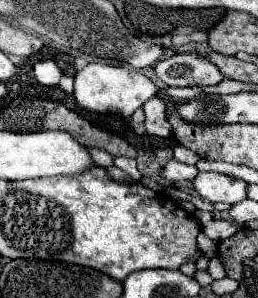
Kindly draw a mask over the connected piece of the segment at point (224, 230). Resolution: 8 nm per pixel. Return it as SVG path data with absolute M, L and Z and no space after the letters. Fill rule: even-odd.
M210 219L206 225L202 225L202 231L212 239L212 241L224 241L228 237L232 237L242 225L228 221L228 219Z

